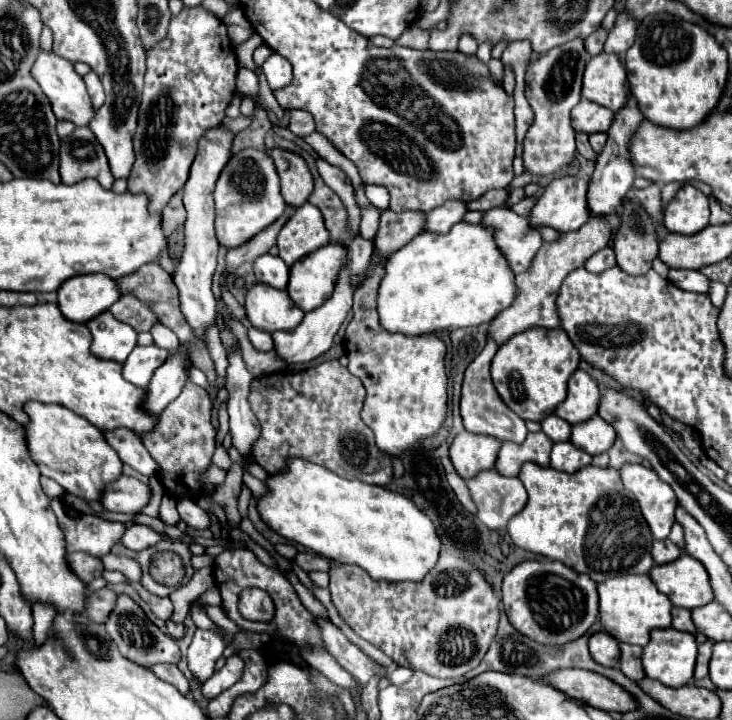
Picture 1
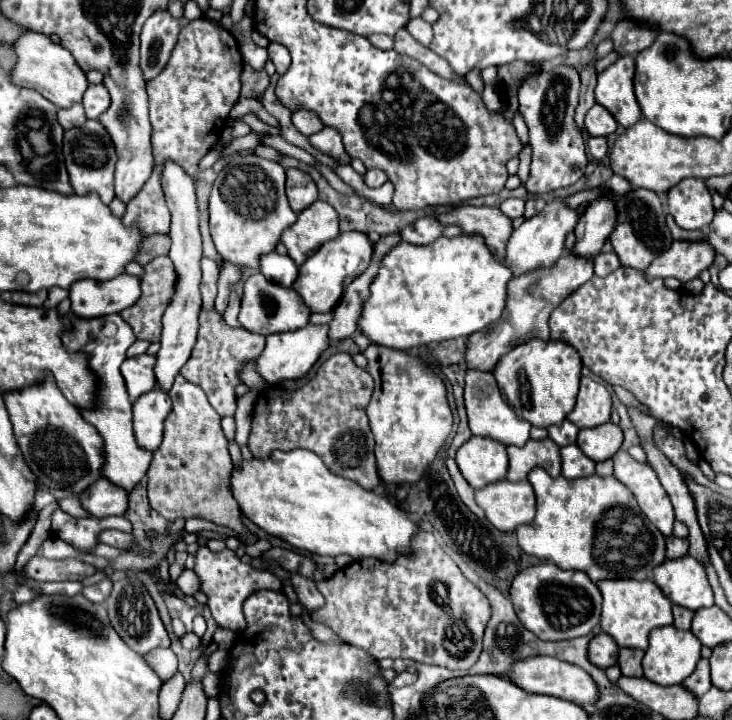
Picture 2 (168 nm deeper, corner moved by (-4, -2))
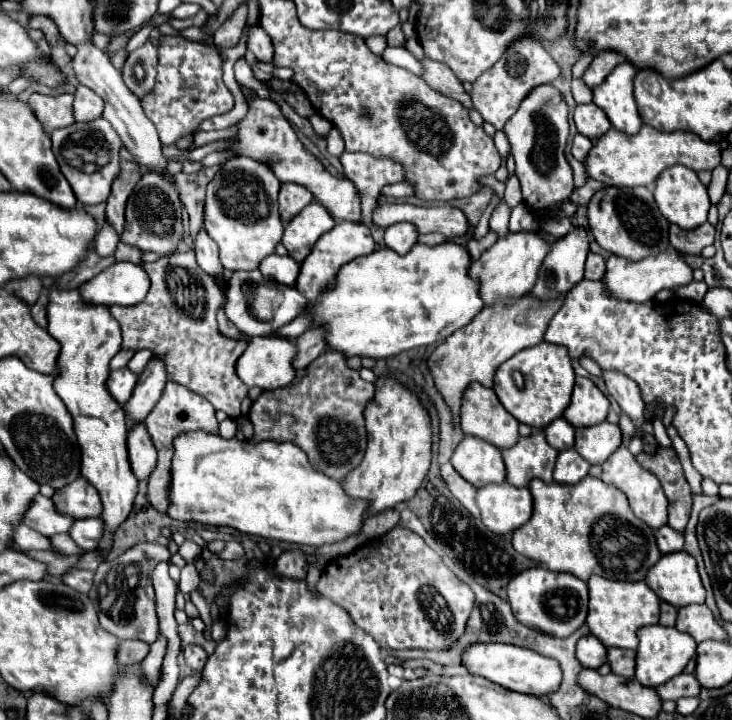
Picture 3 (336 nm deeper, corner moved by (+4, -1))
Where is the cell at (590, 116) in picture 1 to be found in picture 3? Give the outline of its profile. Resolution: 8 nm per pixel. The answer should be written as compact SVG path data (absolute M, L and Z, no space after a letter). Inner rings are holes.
M595 103L577 105L577 109L575 109L575 125L577 125L577 131L581 135L589 137L589 139L597 139L605 131L611 129L611 123L609 123L607 115Z

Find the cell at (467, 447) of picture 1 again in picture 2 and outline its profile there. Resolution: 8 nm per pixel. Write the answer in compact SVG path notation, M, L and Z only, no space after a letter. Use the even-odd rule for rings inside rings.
M469 438L457 450L455 460L463 478L475 490L491 482L499 482L507 474L507 450L501 442L495 442L491 438Z

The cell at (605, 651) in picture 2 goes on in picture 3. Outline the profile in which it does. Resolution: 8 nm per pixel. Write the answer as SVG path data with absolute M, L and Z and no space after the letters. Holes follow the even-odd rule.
M585 635L577 641L577 661L585 669L597 669L607 663L607 647L595 635Z

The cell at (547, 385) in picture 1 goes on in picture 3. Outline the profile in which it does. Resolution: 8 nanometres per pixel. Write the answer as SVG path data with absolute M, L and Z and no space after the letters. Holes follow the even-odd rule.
M539 343L527 351L519 351L495 371L493 391L497 393L501 405L519 421L529 427L543 429L553 419L561 417L569 405L571 391L575 383L575 373L571 367L569 351L563 345Z

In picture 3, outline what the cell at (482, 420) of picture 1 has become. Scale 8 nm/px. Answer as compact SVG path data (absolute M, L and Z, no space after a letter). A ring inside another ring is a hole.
M471 383L461 399L461 429L499 449L513 447L519 439L519 421L503 409L493 389Z

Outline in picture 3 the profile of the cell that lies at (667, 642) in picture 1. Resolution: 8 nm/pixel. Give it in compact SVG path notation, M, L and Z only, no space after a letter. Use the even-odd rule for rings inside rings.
M663 625L641 627L637 631L637 637L639 637L639 647L637 647L635 679L645 687L659 687L661 683L679 675L685 669L687 661L695 655L695 647L697 647L691 635L681 633L675 627L663 627ZM637 669L639 669L639 675L637 675Z

